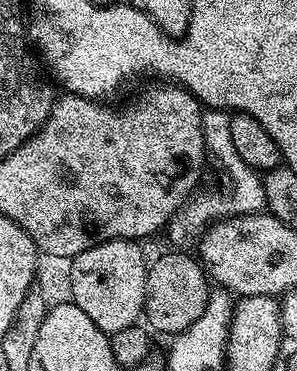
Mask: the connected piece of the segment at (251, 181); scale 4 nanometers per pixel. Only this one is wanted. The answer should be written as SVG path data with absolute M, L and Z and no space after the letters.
M215 109L205 110L202 114L202 133L204 134L204 148L209 153L211 162L220 166L222 174L228 178L228 187L232 192L223 195L220 191L208 191L205 195L193 194L192 198L177 211L171 223L166 228L169 244L177 248L187 248L187 243L195 244L221 219L231 219L233 215L255 215L263 212L266 207L266 193L261 176L250 165L242 161L236 149L234 149L234 137L230 134L230 121L232 115L227 111Z

